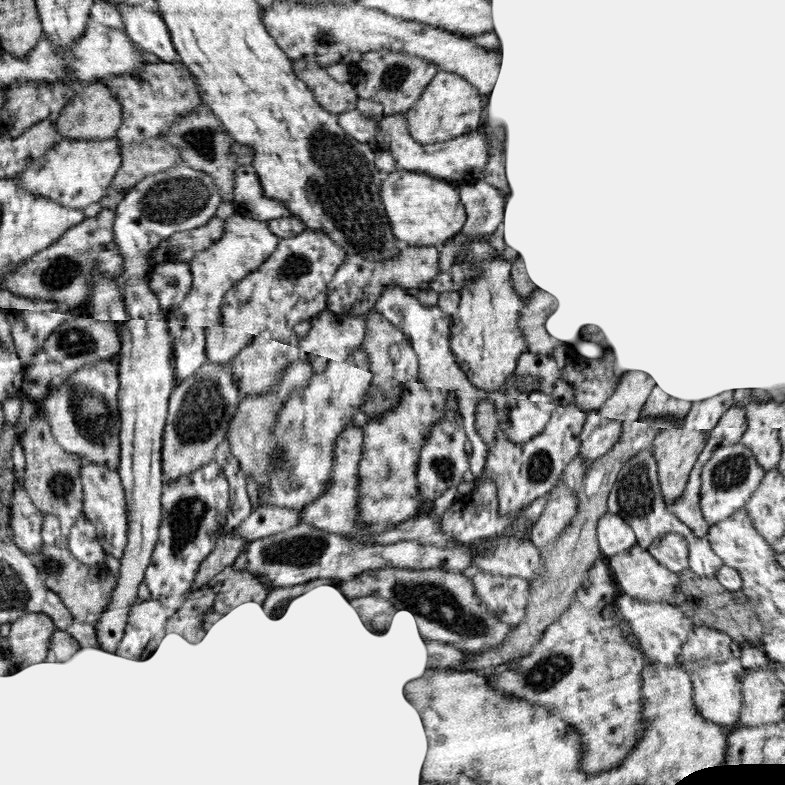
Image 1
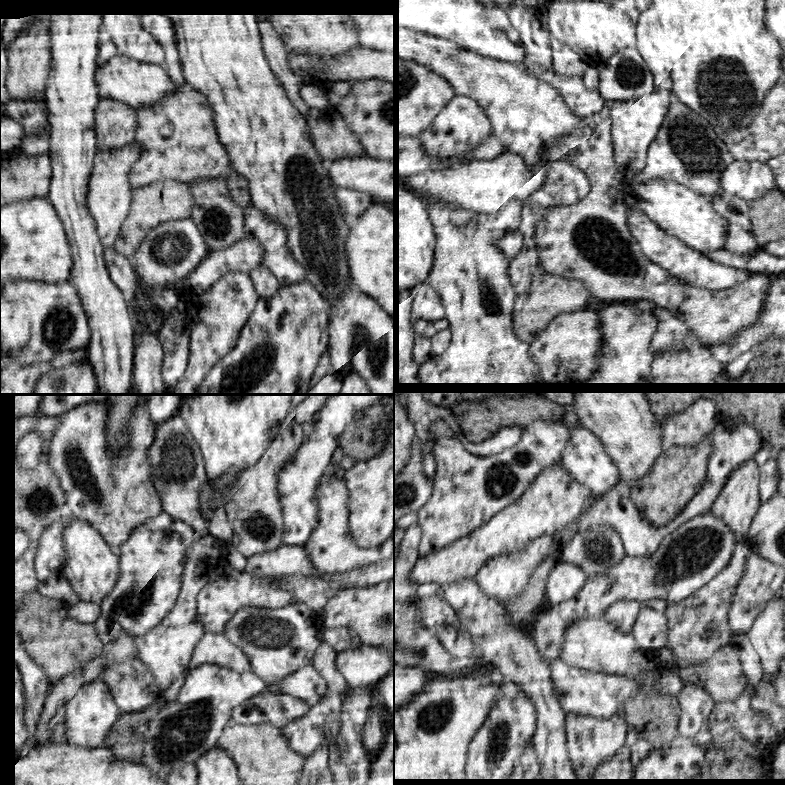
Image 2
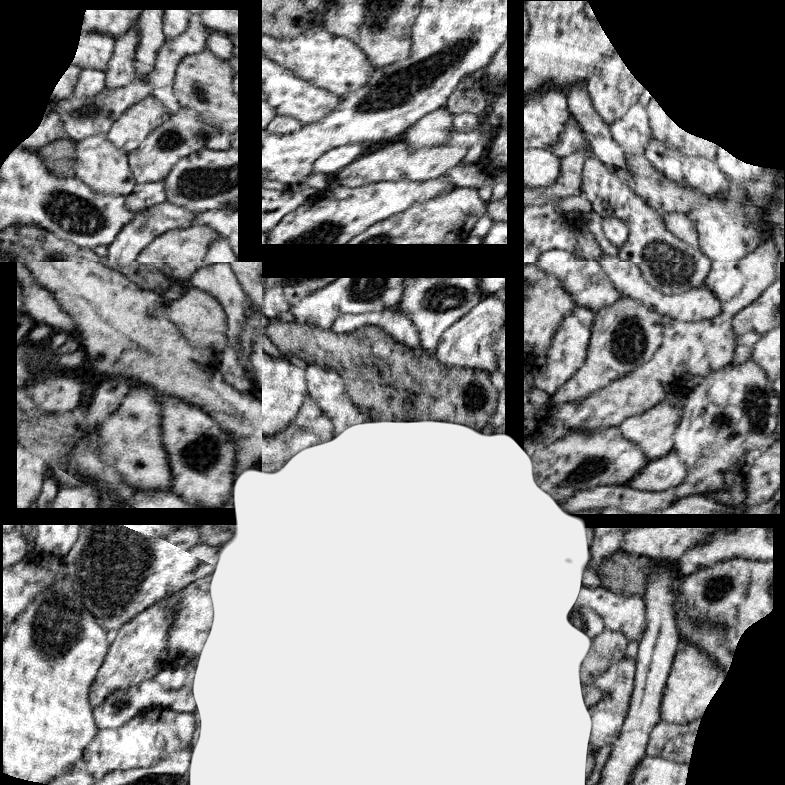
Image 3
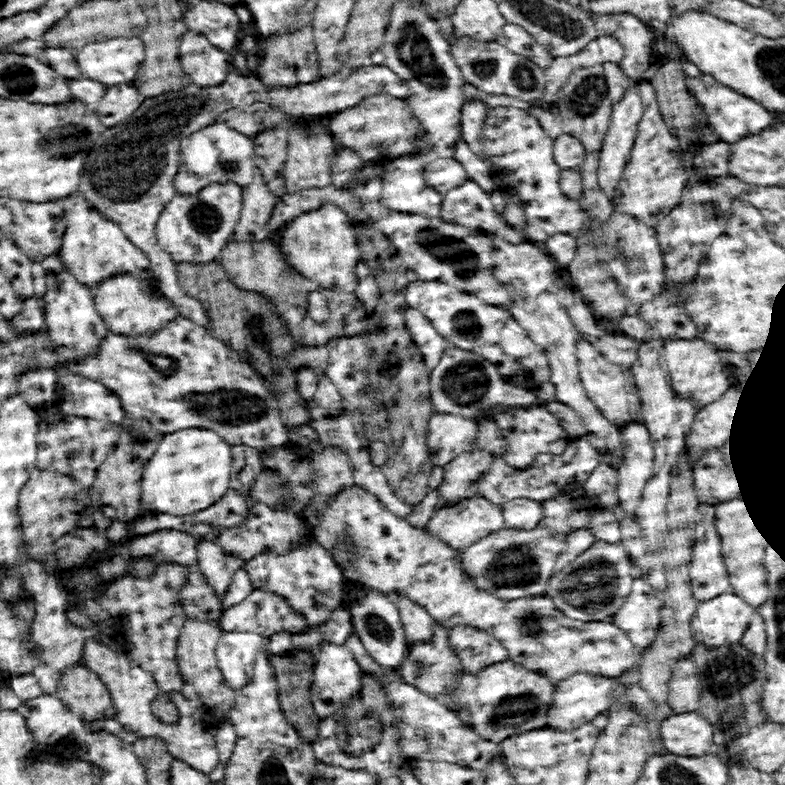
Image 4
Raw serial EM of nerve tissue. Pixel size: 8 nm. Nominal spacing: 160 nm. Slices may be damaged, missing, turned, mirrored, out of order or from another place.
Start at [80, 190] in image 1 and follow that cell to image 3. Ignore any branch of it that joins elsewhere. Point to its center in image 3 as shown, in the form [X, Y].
[599, 724]

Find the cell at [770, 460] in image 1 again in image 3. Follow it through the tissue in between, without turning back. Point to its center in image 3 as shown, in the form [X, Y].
[147, 224]

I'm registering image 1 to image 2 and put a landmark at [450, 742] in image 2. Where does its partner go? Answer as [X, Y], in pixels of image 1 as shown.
[543, 704]

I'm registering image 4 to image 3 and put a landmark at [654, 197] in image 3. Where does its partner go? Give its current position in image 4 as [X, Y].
[660, 538]

